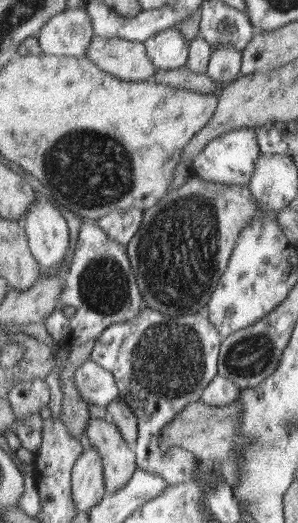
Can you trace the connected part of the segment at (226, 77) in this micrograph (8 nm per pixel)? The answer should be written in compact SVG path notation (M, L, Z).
M221 44L212 50L207 75L221 88L226 87L241 75L242 50L236 50L231 44Z

